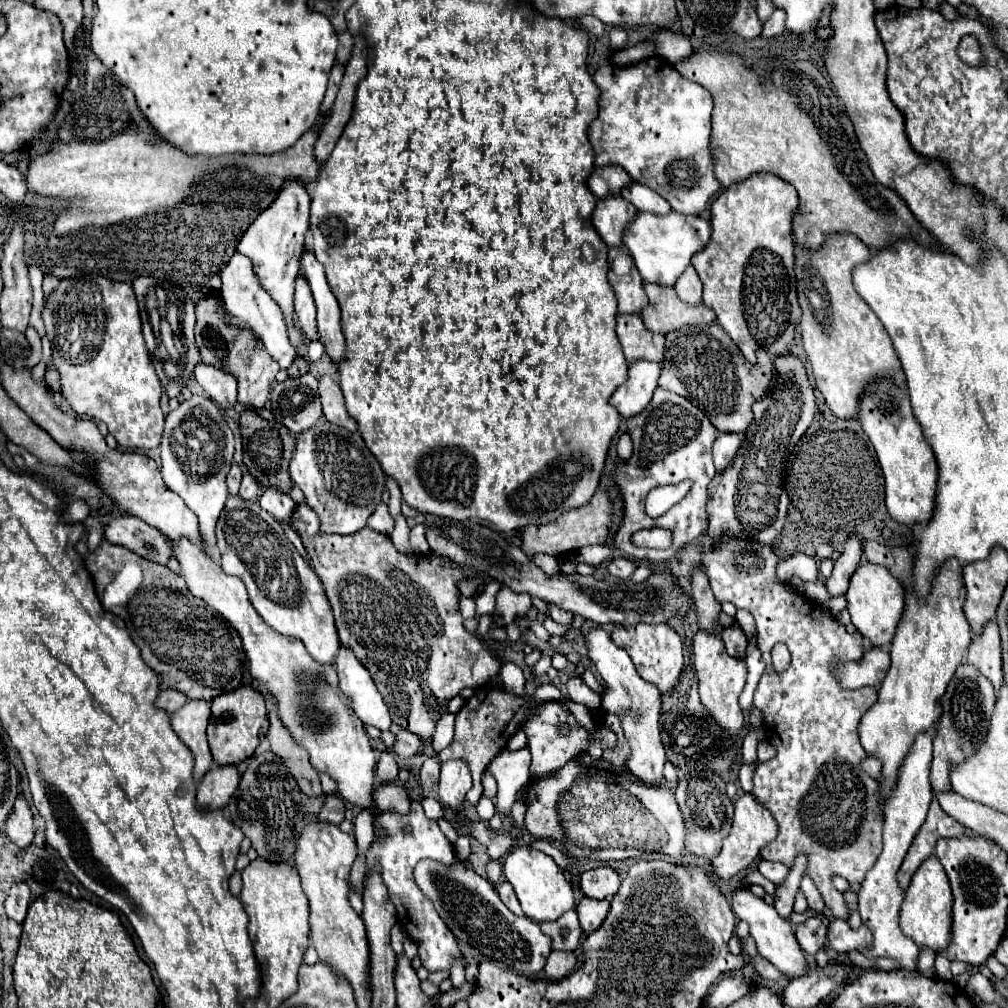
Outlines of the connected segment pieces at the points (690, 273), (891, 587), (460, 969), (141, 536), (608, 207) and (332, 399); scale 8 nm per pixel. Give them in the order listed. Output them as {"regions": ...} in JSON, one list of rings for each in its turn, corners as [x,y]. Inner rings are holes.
{"regions":[[[[689,266],[679,278],[677,278],[677,284],[675,284],[675,290],[679,294],[679,298],[687,304],[699,304],[701,302],[701,294],[703,294],[703,286],[701,286],[701,280],[697,276],[697,272],[693,270],[693,266]]],[[[863,562],[853,574],[845,598],[847,598],[847,610],[851,614],[851,622],[857,628],[857,632],[861,632],[861,636],[871,646],[885,648],[893,640],[895,628],[901,620],[903,606],[905,606],[905,594],[901,582],[893,578],[887,568]]],[[[453,962],[453,966],[451,966],[451,982],[453,982],[453,990],[457,990],[457,988],[461,988],[463,984],[465,984],[465,964],[461,964],[461,962]]],[[[117,516],[117,518],[113,518],[105,526],[105,538],[109,542],[113,542],[113,544],[127,546],[131,552],[139,554],[141,558],[147,558],[147,560],[157,562],[157,564],[167,564],[169,558],[173,556],[173,552],[169,550],[169,542],[165,540],[165,536],[157,528],[151,528],[149,524],[145,524],[143,520],[139,520],[137,516]]],[[[607,196],[607,198],[597,200],[591,220],[607,246],[621,246],[623,228],[635,214],[637,214],[635,206],[625,202],[625,198]]],[[[321,376],[319,378],[319,396],[321,396],[321,408],[323,408],[323,416],[345,428],[345,430],[357,430],[355,420],[347,414],[345,410],[345,400],[343,400],[343,392],[339,388],[339,384],[331,378],[331,376]]]]}

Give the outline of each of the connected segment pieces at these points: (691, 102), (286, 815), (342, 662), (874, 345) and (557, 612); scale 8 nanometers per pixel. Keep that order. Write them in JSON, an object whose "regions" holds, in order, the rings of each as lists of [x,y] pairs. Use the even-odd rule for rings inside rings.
{"regions":[[[[647,58],[629,66],[601,66],[593,76],[599,88],[599,114],[589,126],[589,142],[595,152],[595,166],[619,164],[635,182],[645,182],[679,214],[701,214],[717,196],[721,184],[713,174],[713,158],[709,154],[711,110],[709,92],[693,80],[681,78],[677,70],[663,58]]],[[[263,740],[255,756],[249,758],[247,772],[243,774],[239,788],[227,804],[231,822],[251,840],[259,858],[267,862],[289,862],[297,848],[297,838],[305,826],[305,796],[299,790],[297,780],[289,774],[289,768],[269,750],[269,742]]],[[[339,648],[335,658],[339,684],[351,698],[351,708],[365,726],[375,726],[379,730],[389,730],[391,716],[381,692],[377,690],[369,670],[355,658],[349,648]]],[[[829,234],[819,250],[795,246],[797,300],[801,306],[801,338],[813,368],[815,384],[837,418],[857,418],[861,390],[877,376],[905,384],[901,362],[891,346],[889,334],[867,302],[853,290],[853,266],[871,258],[869,248],[853,234]]],[[[547,603],[547,615],[549,615],[554,621],[559,624],[571,624],[573,622],[573,612],[567,612],[567,610],[563,610],[563,608],[559,608],[551,603]]]]}

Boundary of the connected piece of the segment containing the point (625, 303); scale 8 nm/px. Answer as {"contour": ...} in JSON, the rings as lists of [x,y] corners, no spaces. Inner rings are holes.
{"contour":[[[635,266],[627,276],[615,276],[613,272],[609,272],[609,282],[617,296],[619,314],[639,314],[645,308],[647,298],[643,290],[643,280]]]}

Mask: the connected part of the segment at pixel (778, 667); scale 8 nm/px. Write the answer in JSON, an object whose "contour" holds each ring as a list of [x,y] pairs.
{"contour":[[[782,643],[776,644],[772,650],[772,664],[775,670],[777,672],[786,670],[790,662],[791,655],[788,648]]]}

